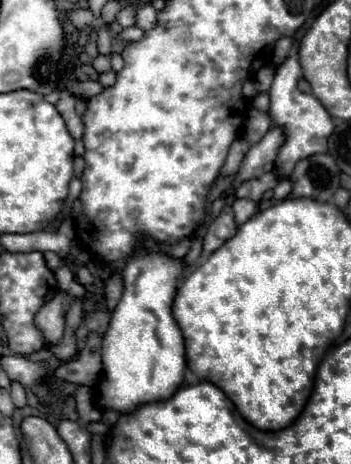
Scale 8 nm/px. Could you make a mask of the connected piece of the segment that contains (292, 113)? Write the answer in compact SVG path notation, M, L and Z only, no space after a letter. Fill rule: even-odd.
M295 42L287 60L277 66L273 84L269 88L269 96L271 96L269 114L273 118L273 124L283 126L287 132L287 140L279 148L279 156L275 162L275 174L279 178L287 178L299 160L313 156L313 154L319 154L319 152L327 152L327 138L333 132L333 120L327 114L327 110L323 108L323 104L319 104L319 100L315 100L315 96L303 94L297 88L297 80L301 78L301 64L299 64L297 50L299 50L299 44Z

